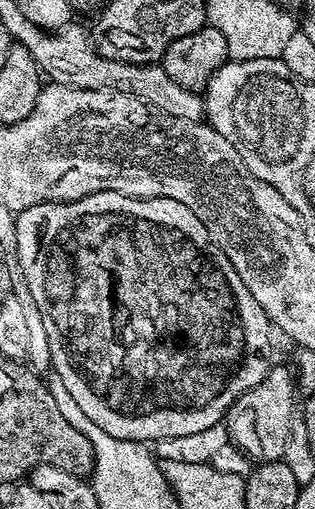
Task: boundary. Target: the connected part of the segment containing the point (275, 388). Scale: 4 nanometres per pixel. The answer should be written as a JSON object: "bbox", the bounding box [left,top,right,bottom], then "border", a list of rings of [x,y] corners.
{"bbox":[223,367,297,464],"border":[[[270,367],[269,372],[251,390],[244,394],[230,406],[228,413],[223,421],[224,427],[229,427],[228,439],[241,448],[249,457],[250,461],[266,464],[272,460],[282,459],[285,447],[289,441],[289,435],[293,430],[295,423],[295,404],[293,408],[293,399],[297,392],[293,389],[293,376],[285,368]]]}

